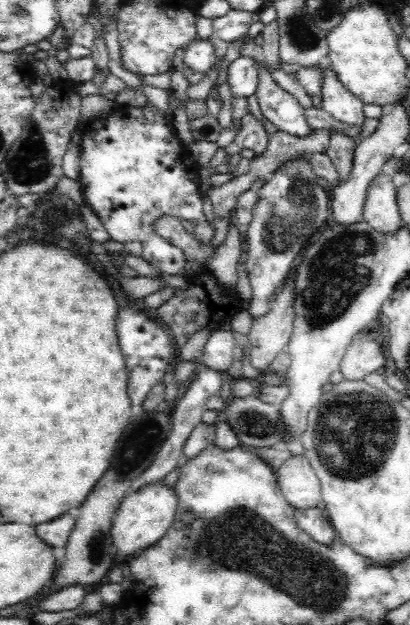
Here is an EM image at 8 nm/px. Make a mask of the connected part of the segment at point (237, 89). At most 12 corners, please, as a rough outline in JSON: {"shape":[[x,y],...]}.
{"shape":[[238,57],[228,65],[232,96],[249,98],[258,82],[258,64]]}

